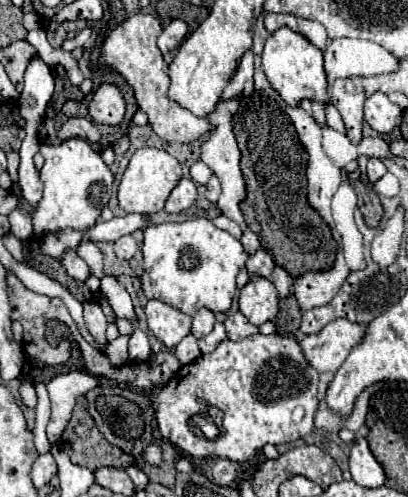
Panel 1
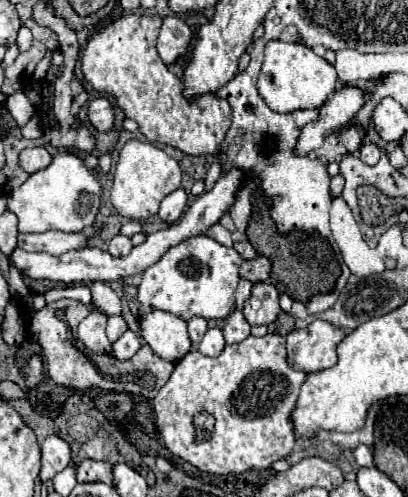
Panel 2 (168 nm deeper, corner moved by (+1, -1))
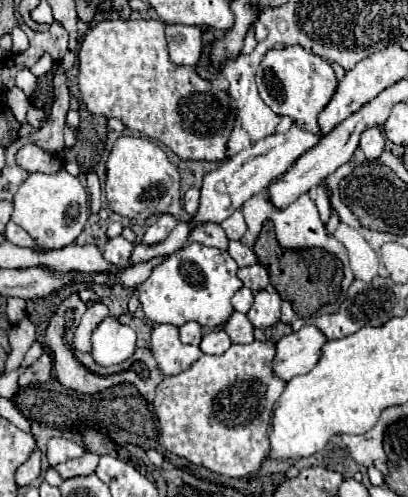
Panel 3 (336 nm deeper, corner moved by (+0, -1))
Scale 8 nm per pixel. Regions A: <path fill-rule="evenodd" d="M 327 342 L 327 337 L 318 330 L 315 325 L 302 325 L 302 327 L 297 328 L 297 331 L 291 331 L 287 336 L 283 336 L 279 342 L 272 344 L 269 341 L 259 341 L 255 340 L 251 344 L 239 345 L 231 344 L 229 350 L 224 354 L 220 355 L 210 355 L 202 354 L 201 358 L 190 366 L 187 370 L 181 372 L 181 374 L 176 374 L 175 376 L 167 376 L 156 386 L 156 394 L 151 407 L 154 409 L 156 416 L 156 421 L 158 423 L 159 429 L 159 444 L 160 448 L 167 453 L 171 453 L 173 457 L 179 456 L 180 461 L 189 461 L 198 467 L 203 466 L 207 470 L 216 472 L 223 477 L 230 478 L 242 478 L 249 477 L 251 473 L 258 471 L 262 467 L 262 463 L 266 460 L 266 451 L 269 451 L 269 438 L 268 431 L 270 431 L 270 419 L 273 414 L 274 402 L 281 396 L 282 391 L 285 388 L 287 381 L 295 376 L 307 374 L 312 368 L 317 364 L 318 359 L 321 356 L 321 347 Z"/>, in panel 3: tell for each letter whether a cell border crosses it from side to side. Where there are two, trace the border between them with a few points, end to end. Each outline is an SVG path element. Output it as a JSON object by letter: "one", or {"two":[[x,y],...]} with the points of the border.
{"A":{"two":[[275,344],[271,370],[275,376],[286,382]]}}

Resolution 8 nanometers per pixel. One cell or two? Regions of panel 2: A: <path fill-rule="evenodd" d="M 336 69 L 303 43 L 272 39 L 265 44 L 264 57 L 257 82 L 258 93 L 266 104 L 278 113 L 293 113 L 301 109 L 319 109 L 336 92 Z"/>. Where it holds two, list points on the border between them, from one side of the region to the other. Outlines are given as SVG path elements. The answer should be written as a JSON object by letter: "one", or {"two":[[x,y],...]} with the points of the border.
{"A":"one"}

